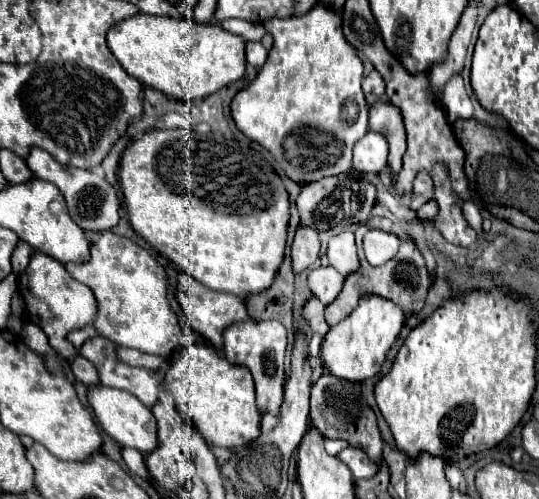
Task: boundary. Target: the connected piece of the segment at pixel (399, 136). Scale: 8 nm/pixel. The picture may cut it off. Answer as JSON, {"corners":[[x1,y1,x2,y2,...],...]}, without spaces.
{"corners":[[374,103,370,107,370,127,384,133,388,139,388,167,396,175,402,169,402,157,406,151,406,131,402,113,392,103]]}

